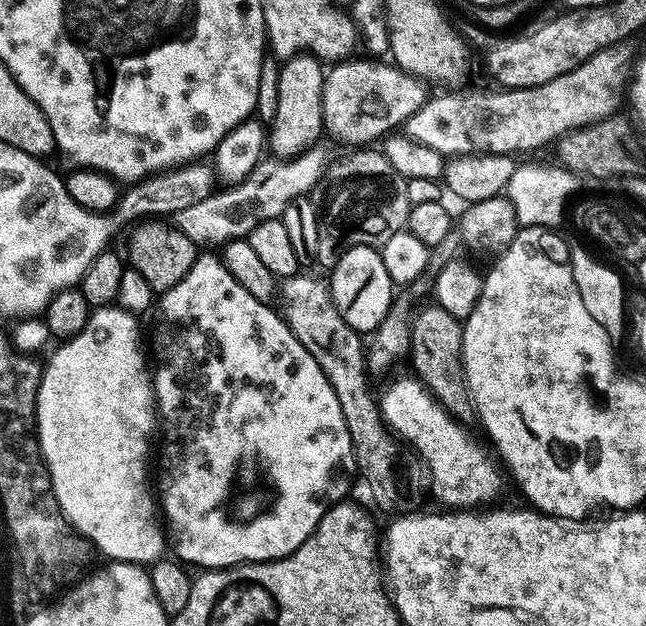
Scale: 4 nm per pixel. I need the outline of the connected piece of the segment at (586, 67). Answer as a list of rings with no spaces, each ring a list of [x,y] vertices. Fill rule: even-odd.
[[[617,46],[615,48],[607,48],[606,50],[598,50],[598,54],[594,54],[594,58],[590,58],[586,62],[582,62],[582,66],[578,66],[574,70],[570,70],[570,74],[558,74],[558,78],[550,78],[550,82],[542,82],[542,86],[530,86],[529,88],[500,88],[497,90],[492,88],[464,88],[461,92],[448,92],[445,96],[433,95],[419,108],[419,110],[410,117],[402,126],[407,137],[414,142],[422,142],[422,146],[430,146],[434,150],[438,150],[445,156],[451,158],[454,156],[485,156],[486,154],[521,154],[520,152],[532,152],[535,148],[540,148],[543,144],[551,145],[553,142],[565,136],[568,132],[572,132],[575,128],[581,128],[587,124],[593,124],[599,120],[606,120],[609,116],[617,111],[616,107],[622,104],[622,95],[625,93],[626,85],[630,80],[630,60],[628,64],[627,47]]]

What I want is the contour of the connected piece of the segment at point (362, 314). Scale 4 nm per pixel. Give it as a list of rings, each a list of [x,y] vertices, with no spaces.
[[[354,246],[346,250],[330,270],[330,276],[334,306],[338,308],[347,326],[361,334],[375,333],[394,308],[392,304],[394,285],[390,274],[386,274],[386,265],[382,263],[379,251],[370,246]]]

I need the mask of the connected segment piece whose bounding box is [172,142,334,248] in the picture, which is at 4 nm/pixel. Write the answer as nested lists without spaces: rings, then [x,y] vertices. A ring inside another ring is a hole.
[[[318,142],[297,156],[287,158],[264,158],[246,174],[244,180],[229,183],[226,189],[213,191],[201,202],[180,210],[172,217],[173,225],[197,247],[204,244],[223,246],[231,240],[242,240],[248,237],[250,230],[267,220],[278,220],[283,217],[286,206],[300,196],[308,196],[316,183],[325,179],[334,157],[324,142]]]

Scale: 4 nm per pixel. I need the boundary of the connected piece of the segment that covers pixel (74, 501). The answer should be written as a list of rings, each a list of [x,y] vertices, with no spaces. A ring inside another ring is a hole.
[[[119,306],[97,308],[89,315],[86,326],[80,333],[63,341],[59,345],[60,349],[49,358],[48,364],[46,360],[40,373],[40,389],[36,399],[36,439],[40,441],[40,453],[44,455],[44,464],[50,474],[52,483],[50,494],[58,502],[58,506],[69,524],[92,543],[93,549],[99,555],[101,552],[102,555],[108,556],[104,558],[109,561],[151,566],[165,555],[166,528],[162,523],[162,512],[158,507],[153,485],[152,488],[148,485],[148,439],[151,438],[152,431],[157,431],[158,413],[156,392],[152,389],[153,373],[150,371],[150,356],[146,351],[145,337],[144,340],[140,337],[140,324],[136,320],[139,320],[137,313],[128,312],[127,309]]]

